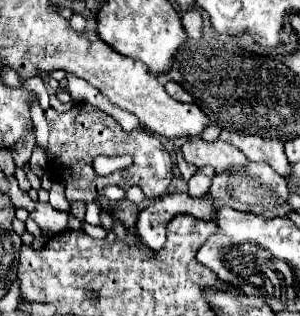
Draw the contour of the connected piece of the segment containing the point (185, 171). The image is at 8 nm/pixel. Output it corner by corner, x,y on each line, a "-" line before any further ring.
175,139
175,155
177,155
177,167
179,167
181,177
183,177
185,181
189,181
189,179
195,175
197,167
195,167
195,165
191,165
191,163
187,163
187,161
183,159
183,155
181,155
181,145
179,145
179,141
177,141
177,139

